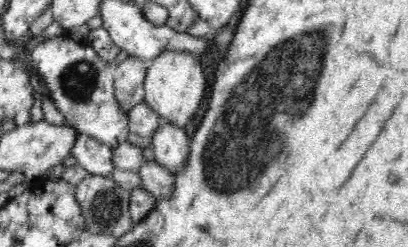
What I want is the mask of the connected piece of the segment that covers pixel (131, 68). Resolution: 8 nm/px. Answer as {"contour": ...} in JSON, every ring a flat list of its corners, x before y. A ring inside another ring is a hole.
{"contour":[[127,57,119,64,114,64,114,93,121,109,128,113,137,104,144,102,144,80,147,62,137,57]]}

